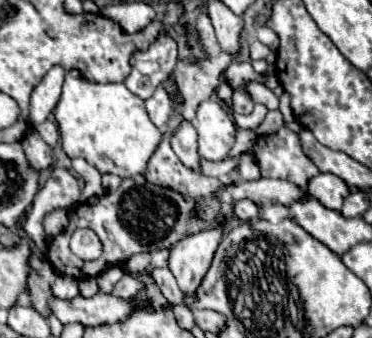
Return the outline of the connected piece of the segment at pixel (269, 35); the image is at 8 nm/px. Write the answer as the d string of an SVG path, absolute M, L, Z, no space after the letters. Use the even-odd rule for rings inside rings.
M261 26L257 29L259 41L267 45L272 51L276 51L279 46L279 38L273 30L265 28L268 27Z

